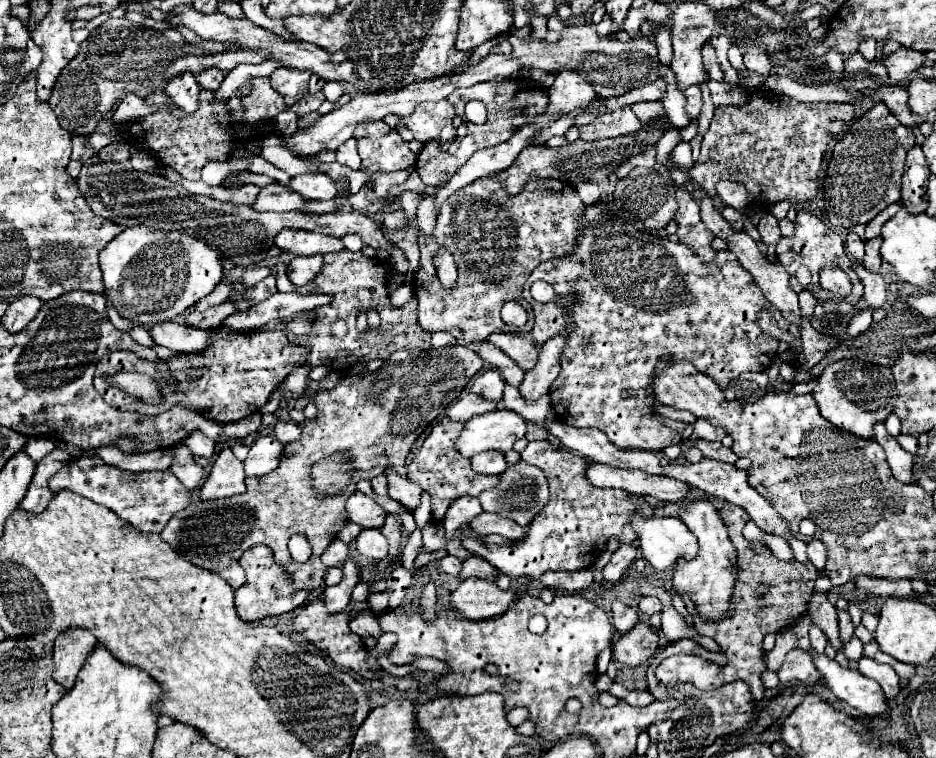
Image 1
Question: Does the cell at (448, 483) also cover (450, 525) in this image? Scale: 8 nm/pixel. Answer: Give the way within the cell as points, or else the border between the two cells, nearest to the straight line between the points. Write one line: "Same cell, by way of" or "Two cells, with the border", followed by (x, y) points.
Two cells, with the border (444, 519), (450, 504), (456, 498), (465, 495), (478, 497)

